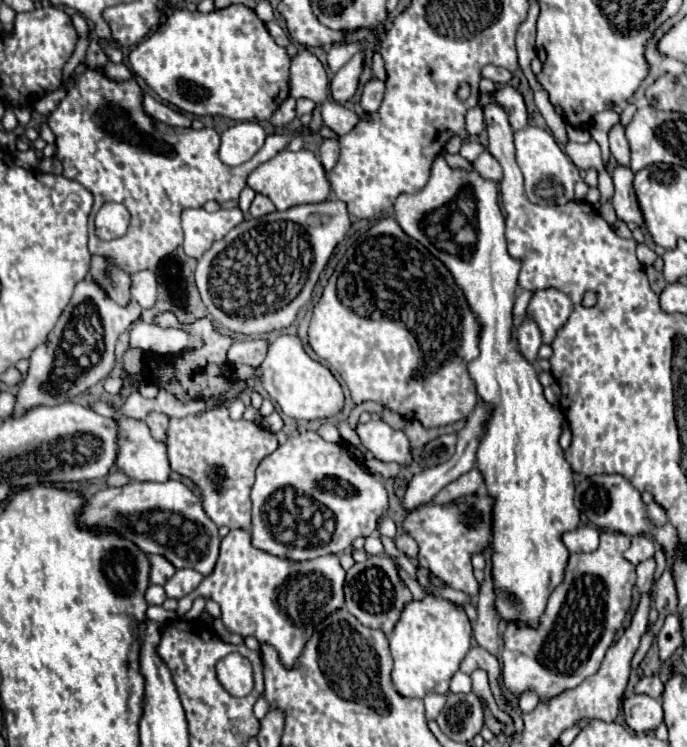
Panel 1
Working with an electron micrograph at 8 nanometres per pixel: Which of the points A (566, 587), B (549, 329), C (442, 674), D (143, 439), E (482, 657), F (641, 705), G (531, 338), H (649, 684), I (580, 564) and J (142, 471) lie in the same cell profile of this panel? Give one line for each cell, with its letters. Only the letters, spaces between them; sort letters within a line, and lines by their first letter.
A I
B
C
D J
E
F
G
H

